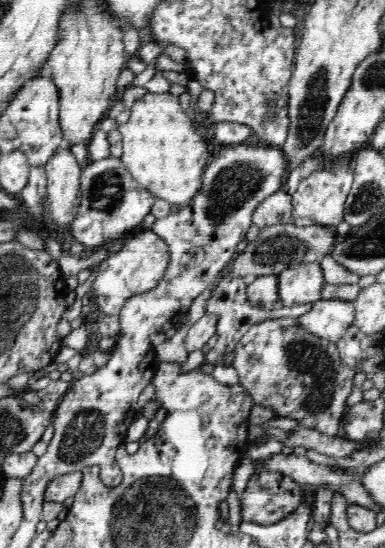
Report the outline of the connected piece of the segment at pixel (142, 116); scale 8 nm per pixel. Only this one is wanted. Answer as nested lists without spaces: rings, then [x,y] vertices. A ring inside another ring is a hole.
[[[170,92],[145,94],[132,105],[130,119],[126,123],[118,125],[117,129],[123,140],[120,160],[133,179],[151,195],[167,201],[174,208],[179,208],[187,205],[199,193],[203,171],[211,157],[213,144],[199,136],[199,132],[195,130],[193,123],[187,117],[187,113],[183,112],[178,97]]]

